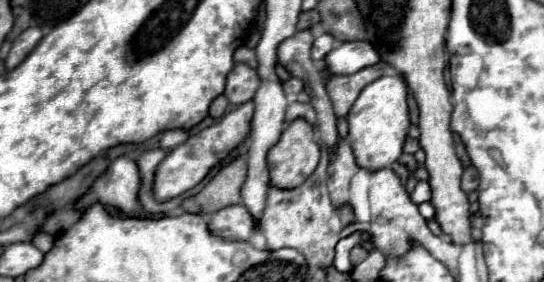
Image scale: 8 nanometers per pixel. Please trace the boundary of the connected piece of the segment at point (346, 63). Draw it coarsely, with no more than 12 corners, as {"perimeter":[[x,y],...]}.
{"perimeter":[[348,41],[324,61],[334,75],[376,65],[380,55],[368,41]]}

